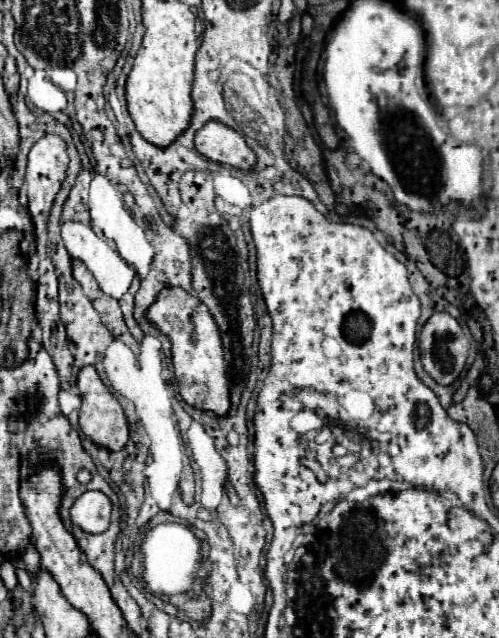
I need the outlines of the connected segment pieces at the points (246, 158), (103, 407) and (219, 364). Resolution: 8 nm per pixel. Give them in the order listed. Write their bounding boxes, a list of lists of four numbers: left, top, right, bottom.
[[194,120,256,170],[78,366,128,450],[146,288,230,416]]

